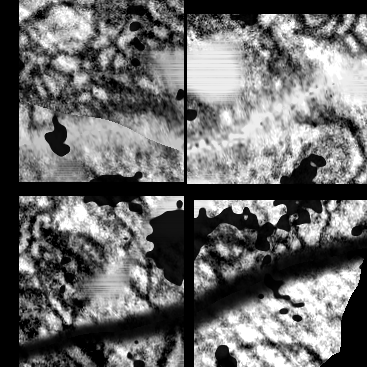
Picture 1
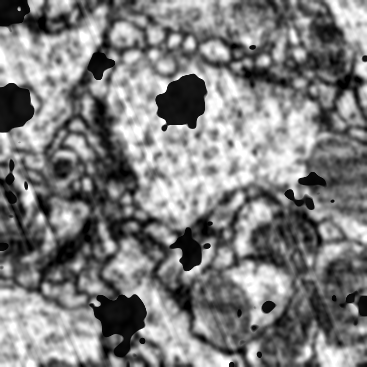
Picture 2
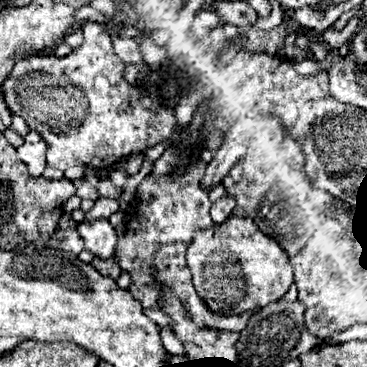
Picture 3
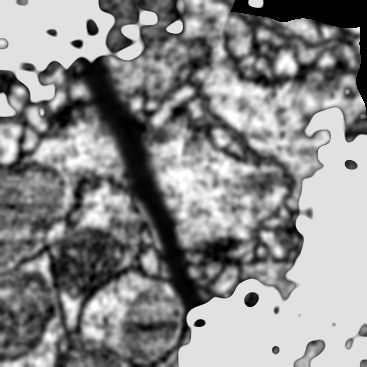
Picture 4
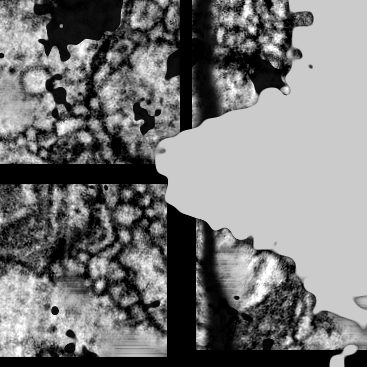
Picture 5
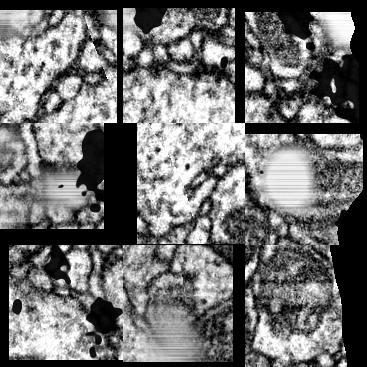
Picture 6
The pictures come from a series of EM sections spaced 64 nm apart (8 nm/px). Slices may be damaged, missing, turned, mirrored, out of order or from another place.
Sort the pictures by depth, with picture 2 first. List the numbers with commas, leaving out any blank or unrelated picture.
2, 5, 6, 4, 1, 3

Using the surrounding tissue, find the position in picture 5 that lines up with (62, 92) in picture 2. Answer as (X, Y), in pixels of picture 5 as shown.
(79, 70)

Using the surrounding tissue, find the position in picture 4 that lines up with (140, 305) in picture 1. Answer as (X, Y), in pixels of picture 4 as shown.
(150, 280)

